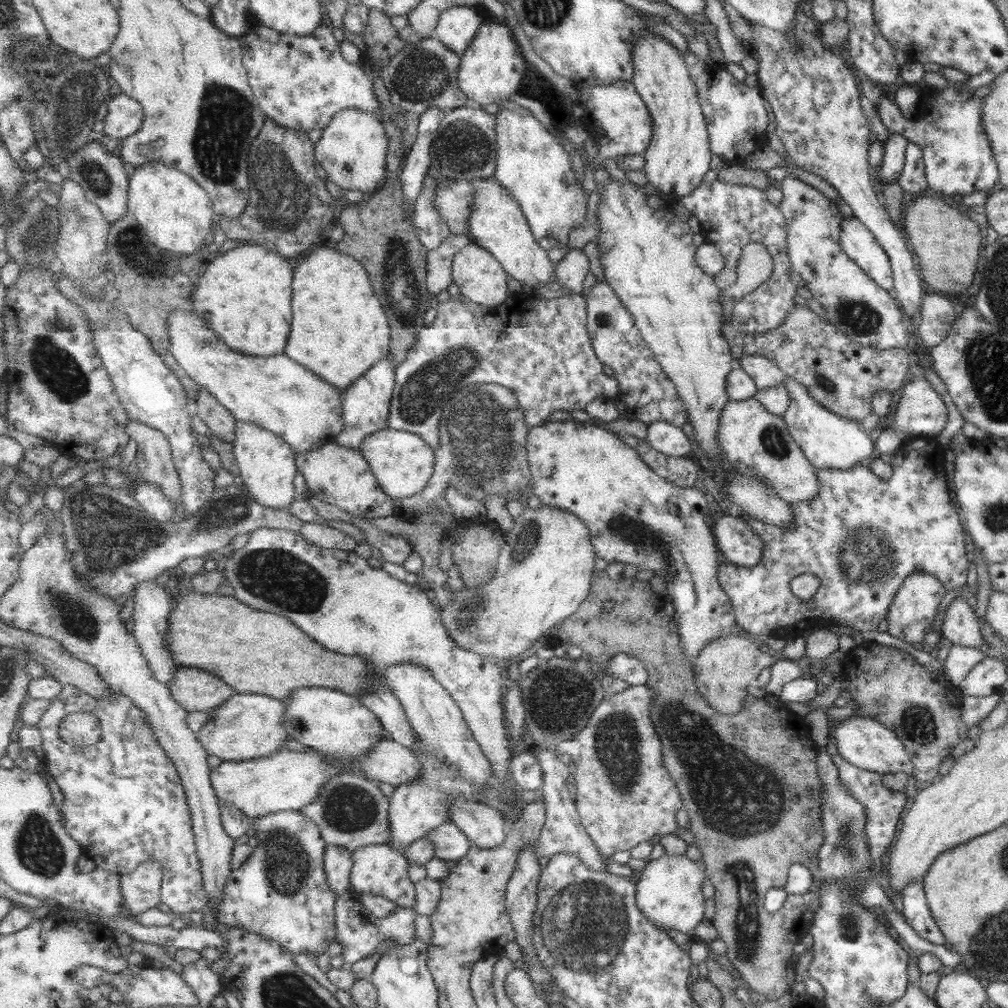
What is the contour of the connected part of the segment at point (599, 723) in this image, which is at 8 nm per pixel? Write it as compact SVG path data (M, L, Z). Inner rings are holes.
M630 685L624 692L609 693L592 720L574 740L563 741L558 752L575 767L577 805L590 836L606 857L616 852L632 850L656 836L678 834L678 812L685 806L681 789L665 765L663 740L653 722L655 690L650 685Z

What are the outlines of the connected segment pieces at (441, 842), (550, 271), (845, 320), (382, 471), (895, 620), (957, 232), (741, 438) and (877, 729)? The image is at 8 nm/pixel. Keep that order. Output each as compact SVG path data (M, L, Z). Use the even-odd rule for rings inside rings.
M454 822L443 824L428 835L436 844L436 857L448 862L465 859L474 846L470 837Z
M496 178L475 181L475 203L471 225L473 242L494 253L511 277L533 290L554 280L556 263L550 260L549 249L538 243L530 221L514 195Z
M787 175L780 184L783 199L780 210L786 219L786 246L791 262L791 268L802 276L806 286L812 294L813 300L826 310L827 321L839 331L849 336L854 342L862 346L886 350L889 348L910 349L914 342L914 330L906 322L904 312L898 305L898 300L892 298L887 290L880 288L850 257L842 250L840 236L842 236L841 222L845 217L838 211L832 199L822 194L817 188L807 182Z
M384 429L370 435L360 448L372 464L382 488L392 499L410 498L424 492L435 475L437 450L425 437L407 430Z
M918 572L906 577L890 606L887 633L916 648L925 647L924 637L932 630L934 618L938 614L938 606L947 592L938 578L930 574Z
M928 193L924 198L918 198L912 206L906 208L901 229L906 237L906 242L910 249L918 256L918 262L921 279L933 288L936 293L939 292L962 292L966 290L974 280L976 264L978 264L979 254L986 244L986 236L978 223L970 219L967 210L955 208L951 205L944 204L942 200L934 200L934 194L928 198Z
M754 397L728 402L721 416L720 441L725 460L734 464L738 473L754 477L773 488L782 500L792 504L817 497L817 468L804 456L788 432L783 417L770 414Z
M854 715L839 724L835 724L832 729L834 730L833 738L836 740L837 746L834 754L837 758L846 760L858 768L877 772L881 775L898 772L911 775L915 772L903 742L894 732L875 719Z

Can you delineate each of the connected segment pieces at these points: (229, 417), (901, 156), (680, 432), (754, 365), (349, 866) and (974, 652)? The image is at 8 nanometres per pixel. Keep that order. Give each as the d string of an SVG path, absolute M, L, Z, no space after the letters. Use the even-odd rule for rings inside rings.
M202 389L197 400L199 415L218 437L233 443L237 439L239 422L237 416L208 389Z
M891 134L884 143L884 160L878 168L882 182L896 183L905 164L905 148L910 145L906 136Z
M664 421L648 426L647 441L660 452L670 456L688 456L690 454L690 436L682 427Z
M742 355L735 361L735 366L739 366L752 377L757 390L782 385L786 378L775 362L761 356Z
M343 846L326 848L325 867L334 892L343 895L353 886L351 876L355 865L354 853Z
M952 645L948 658L942 662L942 670L949 685L958 687L970 670L988 655L985 649Z

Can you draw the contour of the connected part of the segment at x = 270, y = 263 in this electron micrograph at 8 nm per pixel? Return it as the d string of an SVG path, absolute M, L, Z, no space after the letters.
M249 242L212 260L196 292L196 312L239 353L274 356L289 346L294 312L292 298L296 264L278 251Z

